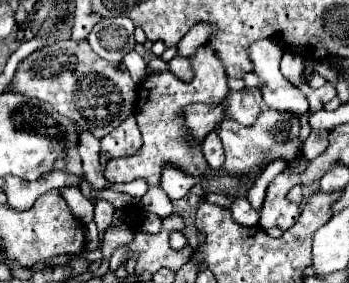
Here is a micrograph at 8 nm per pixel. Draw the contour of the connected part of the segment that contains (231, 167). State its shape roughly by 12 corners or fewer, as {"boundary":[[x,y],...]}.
{"boundary":[[263,110],[255,126],[217,128],[229,176],[301,160],[299,118]]}

